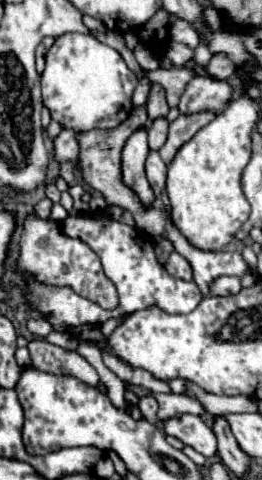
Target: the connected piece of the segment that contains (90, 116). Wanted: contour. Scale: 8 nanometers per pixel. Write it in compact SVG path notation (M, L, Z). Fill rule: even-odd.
M64 33L46 53L46 69L40 75L42 99L54 121L72 131L110 131L124 123L132 111L132 93L138 83L122 55L88 33Z

